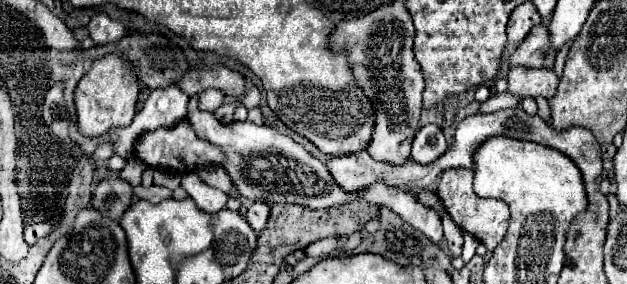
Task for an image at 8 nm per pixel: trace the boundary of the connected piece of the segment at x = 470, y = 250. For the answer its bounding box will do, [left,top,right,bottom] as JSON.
[461,232,480,264]

